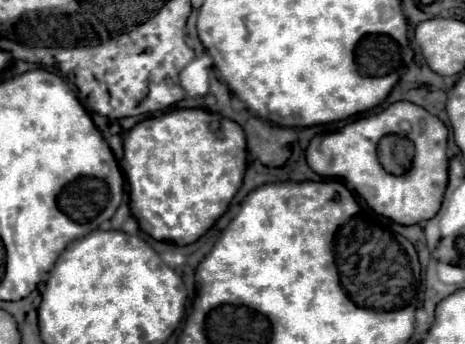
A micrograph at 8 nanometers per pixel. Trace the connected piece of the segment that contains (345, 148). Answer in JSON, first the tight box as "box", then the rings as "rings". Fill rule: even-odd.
{"box":[306,101,448,225],"rings":[[[398,101],[380,113],[362,117],[337,131],[315,136],[306,149],[306,159],[312,171],[316,171],[320,177],[344,179],[374,213],[400,225],[416,225],[432,219],[440,209],[448,183],[446,139],[448,129],[438,117],[420,105]],[[387,134],[400,134],[414,142],[416,150],[412,167],[402,177],[386,173],[378,163],[376,147]]]}

